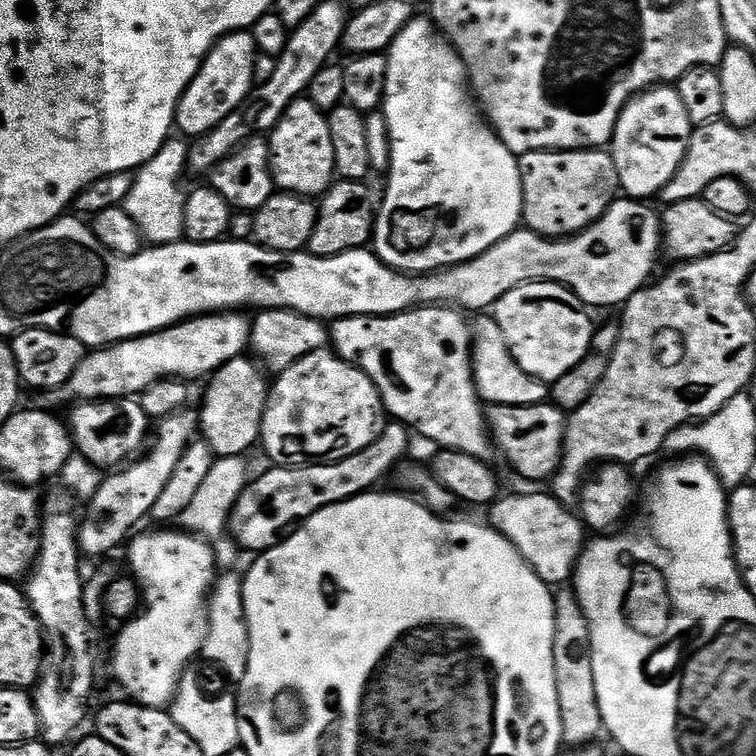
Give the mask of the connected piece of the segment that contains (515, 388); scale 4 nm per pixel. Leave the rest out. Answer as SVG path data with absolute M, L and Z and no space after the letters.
M480 314L475 317L472 333L472 377L476 383L476 393L485 405L534 406L549 399L550 388L542 380L536 380L510 354L502 338L495 315Z

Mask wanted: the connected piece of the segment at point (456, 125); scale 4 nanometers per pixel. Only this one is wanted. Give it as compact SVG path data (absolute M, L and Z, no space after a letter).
M414 18L400 31L398 38L394 38L394 42L389 46L386 55L388 65L386 66L386 90L384 91L382 111L388 123L392 161L386 173L388 189L384 192L384 201L381 199L378 204L370 244L376 253L376 257L382 262L386 262L386 266L395 268L398 272L409 274L439 272L442 268L452 268L455 264L478 258L478 254L490 250L490 246L494 246L494 242L502 242L502 238L506 238L511 232L517 231L521 227L524 214L524 195L522 194L520 161L516 153L511 152L500 141L496 131L492 129L491 124L482 115L481 109L474 103L474 96L470 91L468 75L466 74L466 66L462 62L459 52L452 47L451 42L444 37L444 33L436 27L431 19Z

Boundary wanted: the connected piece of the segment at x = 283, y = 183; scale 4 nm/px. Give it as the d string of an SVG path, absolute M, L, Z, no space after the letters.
M307 98L295 100L270 133L272 182L279 191L319 198L332 187L336 176L334 146L330 143L328 117Z

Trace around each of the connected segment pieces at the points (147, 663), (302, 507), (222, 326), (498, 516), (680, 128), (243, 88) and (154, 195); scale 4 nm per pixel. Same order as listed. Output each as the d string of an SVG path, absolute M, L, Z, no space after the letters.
M183 530L175 531L148 532L140 537L137 535L127 545L128 564L133 572L131 575L143 589L146 603L142 611L127 621L121 627L124 629L116 636L116 645L112 648L112 672L116 675L117 682L129 692L125 693L135 703L144 704L147 708L167 709L176 695L180 681L186 676L184 667L188 660L201 655L204 635L208 629L208 597L218 575L212 545L199 536Z
M392 422L378 439L366 446L366 450L350 454L350 458L345 460L333 464L304 464L301 468L269 467L269 472L262 473L257 480L255 477L242 490L228 520L232 539L245 553L265 552L279 544L289 529L309 520L318 510L373 491L379 485L376 483L388 475L392 468L397 469L405 459L403 456L408 452L408 436L410 432L405 425Z
M243 311L194 316L170 328L161 328L159 332L152 332L149 336L136 336L133 340L123 340L110 344L107 348L89 351L78 370L74 370L72 377L66 381L62 391L45 391L44 400L48 404L60 404L64 396L71 402L119 400L135 397L159 380L179 378L185 382L193 382L199 376L208 378L222 366L226 366L226 362L245 355L251 341L252 322Z
M544 491L528 492L525 496L501 495L489 512L492 513L486 517L487 523L516 547L520 557L545 584L560 586L573 579L586 543L583 519L573 509L562 506L562 502Z
M657 86L635 96L622 110L610 145L612 161L618 170L620 192L625 197L641 202L648 202L659 197L660 191L670 182L670 178L674 178L674 174L682 166L693 131L694 125L690 114L686 114L686 105L682 102L675 87Z
M251 31L232 32L228 36L222 37L209 50L208 57L202 62L198 74L191 80L187 90L182 94L182 98L176 107L175 127L179 131L181 128L185 132L183 135L188 138L204 136L214 126L218 126L218 122L222 122L222 118L226 118L234 109L240 107L240 103L248 97L249 92L254 87L254 62L257 55L256 43Z
M169 138L146 162L143 168L135 173L130 192L126 194L123 208L133 219L134 226L140 231L141 237L149 245L174 244L184 236L184 172L188 168L189 145L183 139Z

